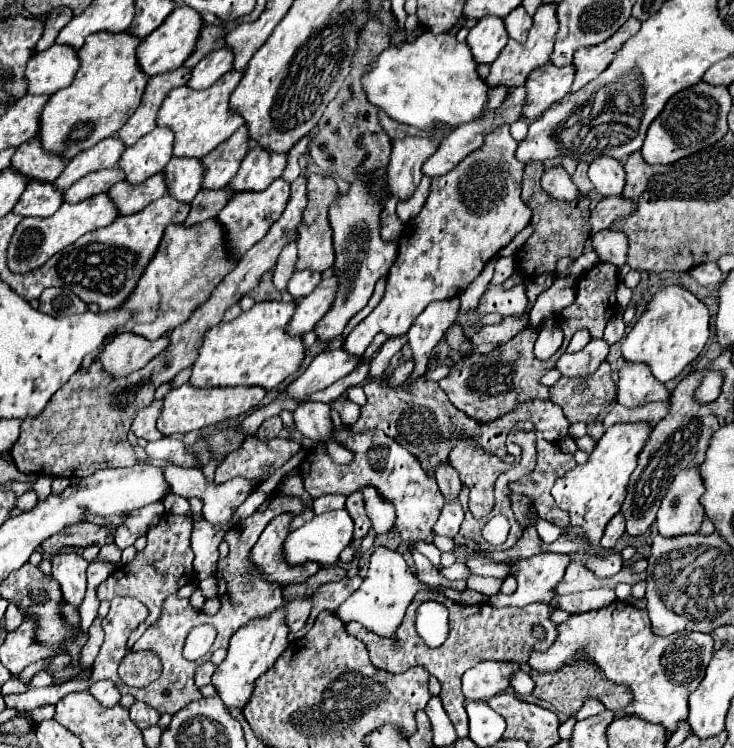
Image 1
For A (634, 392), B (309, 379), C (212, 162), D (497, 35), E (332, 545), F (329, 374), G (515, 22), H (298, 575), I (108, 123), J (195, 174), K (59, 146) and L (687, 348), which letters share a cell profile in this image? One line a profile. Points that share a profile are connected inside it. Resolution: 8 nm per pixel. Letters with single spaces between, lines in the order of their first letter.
A
B F
C
D
E
G
H
I K
J
L

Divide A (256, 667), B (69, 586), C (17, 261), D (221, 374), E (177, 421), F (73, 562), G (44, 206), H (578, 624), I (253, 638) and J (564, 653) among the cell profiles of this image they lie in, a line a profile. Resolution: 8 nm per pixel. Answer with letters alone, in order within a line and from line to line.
A I
B F
C
D
E
G
H J

